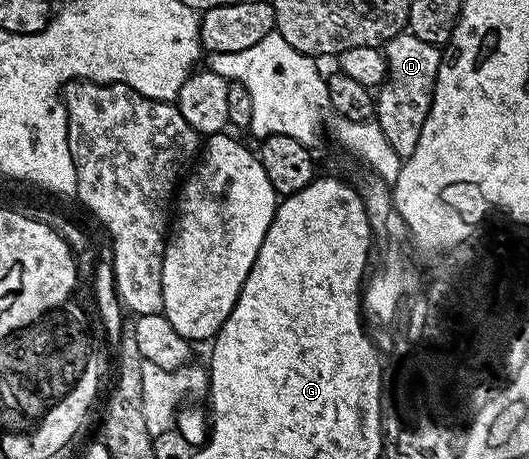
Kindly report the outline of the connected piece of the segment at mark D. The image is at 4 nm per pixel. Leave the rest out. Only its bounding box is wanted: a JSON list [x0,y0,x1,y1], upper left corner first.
[377,31,441,159]

